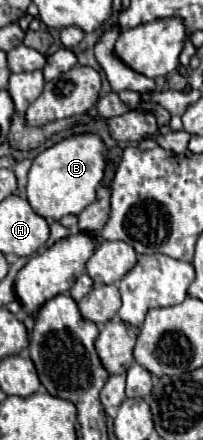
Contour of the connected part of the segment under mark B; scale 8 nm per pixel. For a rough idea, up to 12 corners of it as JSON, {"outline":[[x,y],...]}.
{"outline":[[97,133],[33,159],[27,201],[45,219],[79,215],[105,171]]}

